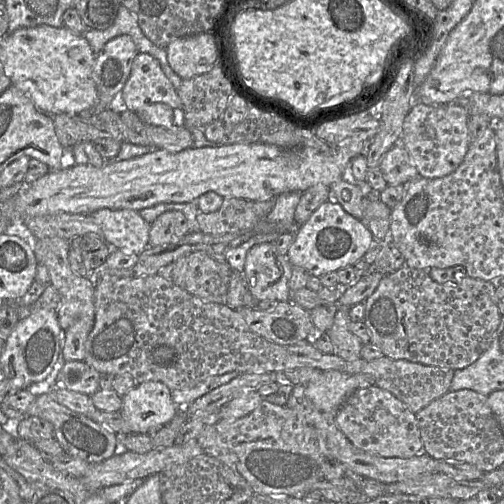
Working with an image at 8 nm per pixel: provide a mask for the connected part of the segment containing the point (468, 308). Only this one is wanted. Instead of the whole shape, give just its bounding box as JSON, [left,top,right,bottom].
[363,265,502,370]

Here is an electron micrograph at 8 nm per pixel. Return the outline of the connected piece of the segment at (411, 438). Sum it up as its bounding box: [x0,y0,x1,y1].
[335,386,423,458]

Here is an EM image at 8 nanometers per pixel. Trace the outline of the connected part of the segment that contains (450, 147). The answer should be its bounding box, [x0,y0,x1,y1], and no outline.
[400,103,468,178]

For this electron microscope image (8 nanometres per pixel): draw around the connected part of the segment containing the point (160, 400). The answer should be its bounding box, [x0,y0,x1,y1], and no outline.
[120,381,184,435]

